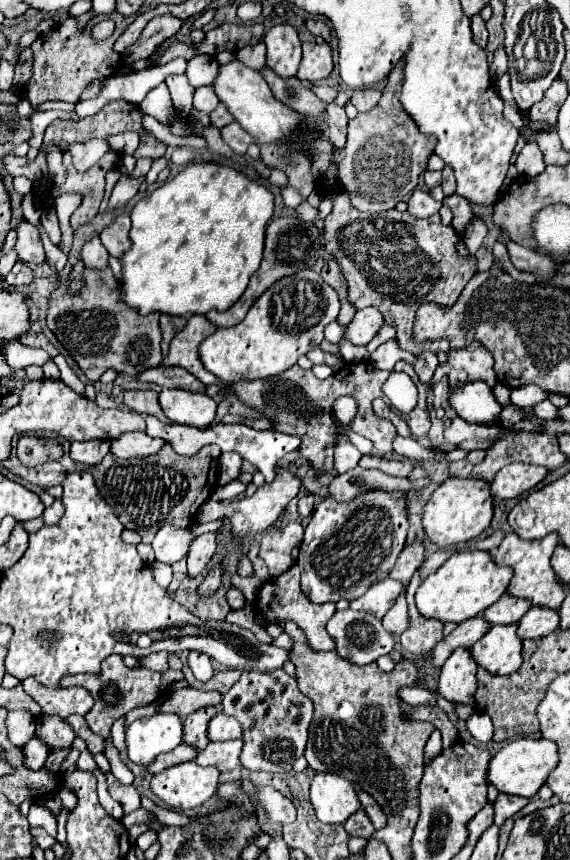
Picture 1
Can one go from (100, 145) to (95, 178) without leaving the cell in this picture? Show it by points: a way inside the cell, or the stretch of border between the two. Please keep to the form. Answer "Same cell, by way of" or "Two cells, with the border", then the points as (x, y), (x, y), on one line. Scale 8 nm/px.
Two cells, with the border (67, 155), (72, 158), (74, 167), (80, 173), (86, 173), (107, 152), (112, 151)

